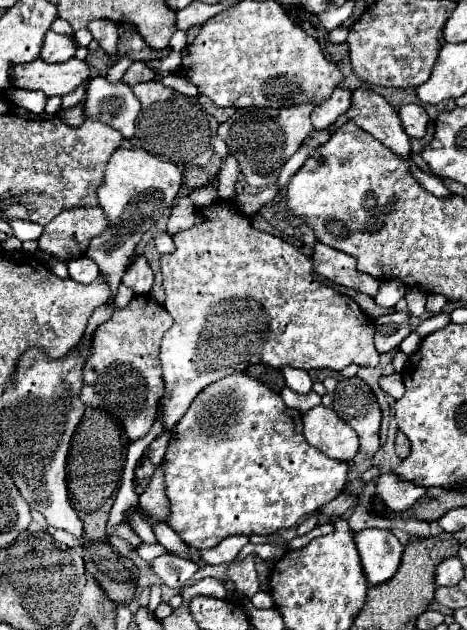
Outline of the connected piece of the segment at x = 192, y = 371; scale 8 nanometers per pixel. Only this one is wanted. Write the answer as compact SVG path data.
M215 202L211 206L199 208L195 226L173 236L177 250L173 254L161 256L163 272L163 290L165 290L165 310L173 316L171 330L163 336L161 342L161 368L165 380L165 394L161 398L165 434L161 434L143 456L143 466L135 472L135 492L141 494L155 468L165 456L169 446L167 430L175 426L181 416L191 406L193 398L207 388L209 384L243 372L249 364L269 364L273 368L293 366L301 370L311 368L331 368L343 370L349 364L359 366L377 366L379 352L373 346L373 320L361 312L353 298L347 298L333 288L319 284L313 278L311 258L305 256L293 244L275 238L271 234L259 232L251 226L249 218L231 204Z

